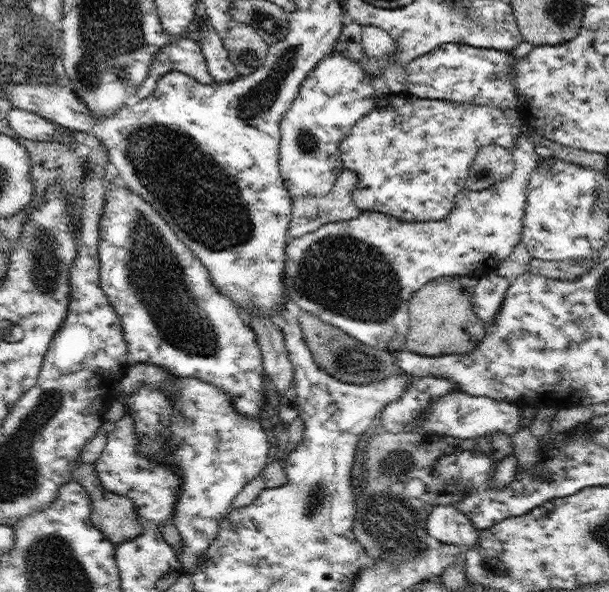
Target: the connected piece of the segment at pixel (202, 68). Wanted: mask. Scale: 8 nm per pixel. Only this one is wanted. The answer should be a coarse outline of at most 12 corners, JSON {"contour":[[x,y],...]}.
{"contour":[[181,35],[154,55],[137,97],[151,95],[157,80],[183,72],[215,83],[200,42]]}

